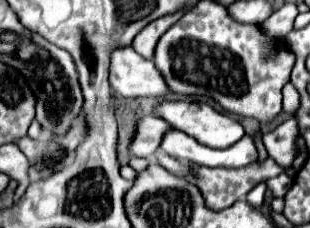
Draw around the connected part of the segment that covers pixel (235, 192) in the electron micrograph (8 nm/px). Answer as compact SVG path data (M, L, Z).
M270 157L263 162L257 160L255 164L247 164L247 168L203 168L199 164L189 164L189 168L191 168L191 176L187 180L191 180L199 188L199 192L203 194L203 200L207 202L207 208L215 210L215 212L231 206L235 200L245 198L247 192L253 190L257 184L267 182L270 178L285 172Z

